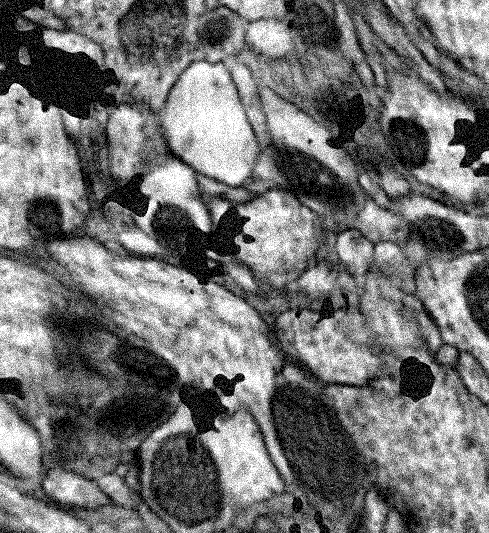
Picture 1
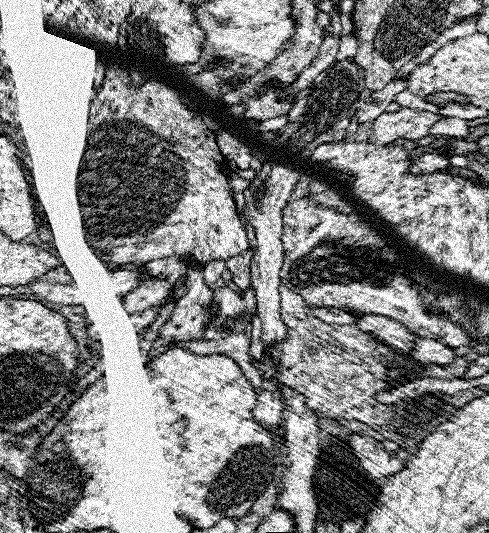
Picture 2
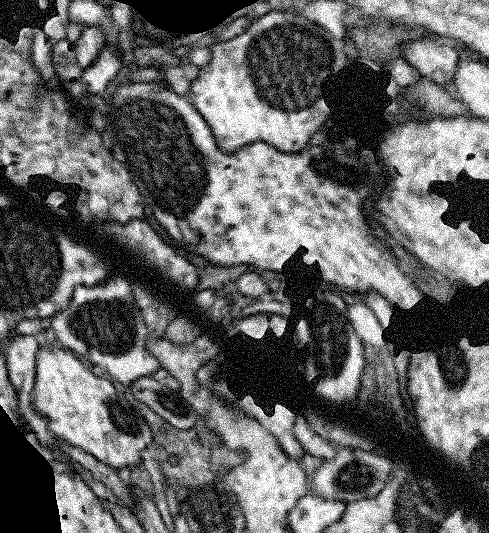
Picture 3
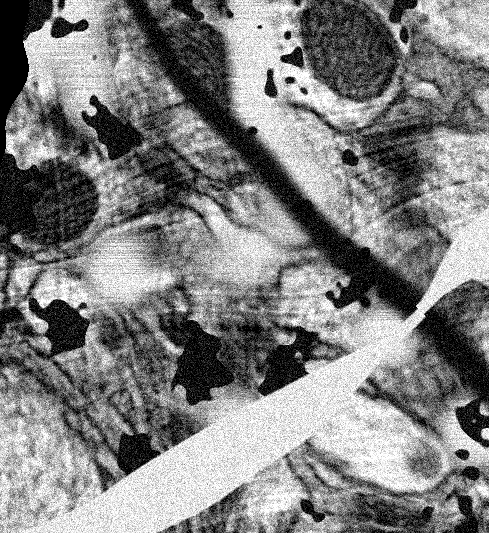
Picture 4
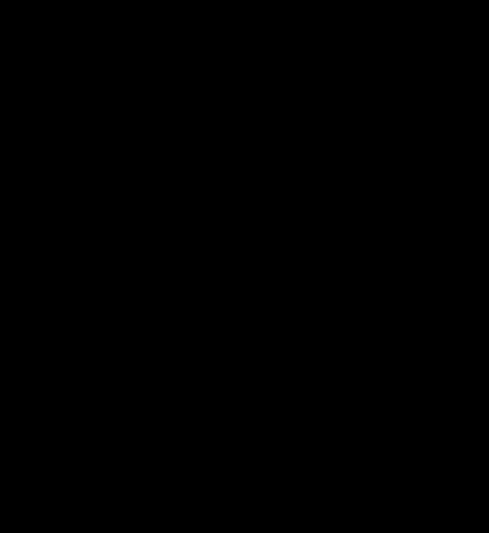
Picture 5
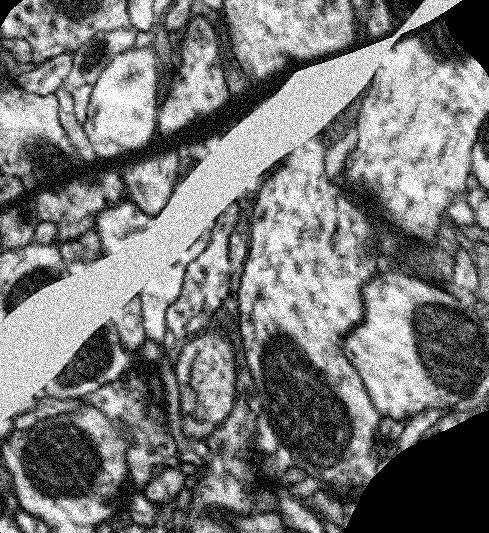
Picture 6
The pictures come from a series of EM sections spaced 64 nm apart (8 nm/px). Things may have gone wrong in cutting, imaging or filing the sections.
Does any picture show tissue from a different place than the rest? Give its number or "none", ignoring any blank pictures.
2

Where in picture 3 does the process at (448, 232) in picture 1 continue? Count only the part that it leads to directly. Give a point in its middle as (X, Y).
(107, 331)

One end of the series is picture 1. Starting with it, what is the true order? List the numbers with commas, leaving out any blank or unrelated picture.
1, 3, 4, 6

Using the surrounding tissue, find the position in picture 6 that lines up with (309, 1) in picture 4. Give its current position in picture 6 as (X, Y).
(450, 393)

